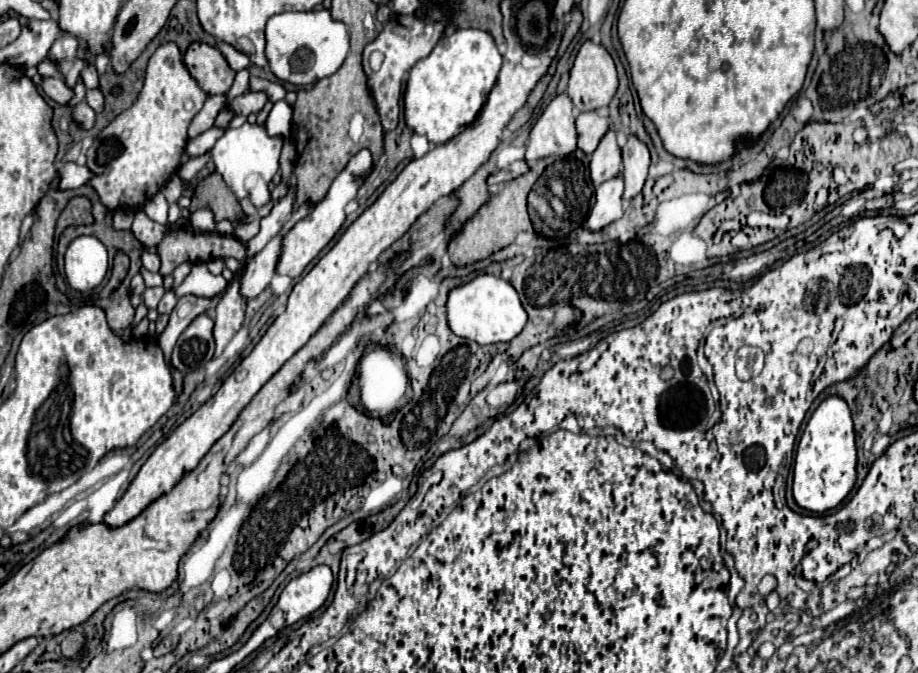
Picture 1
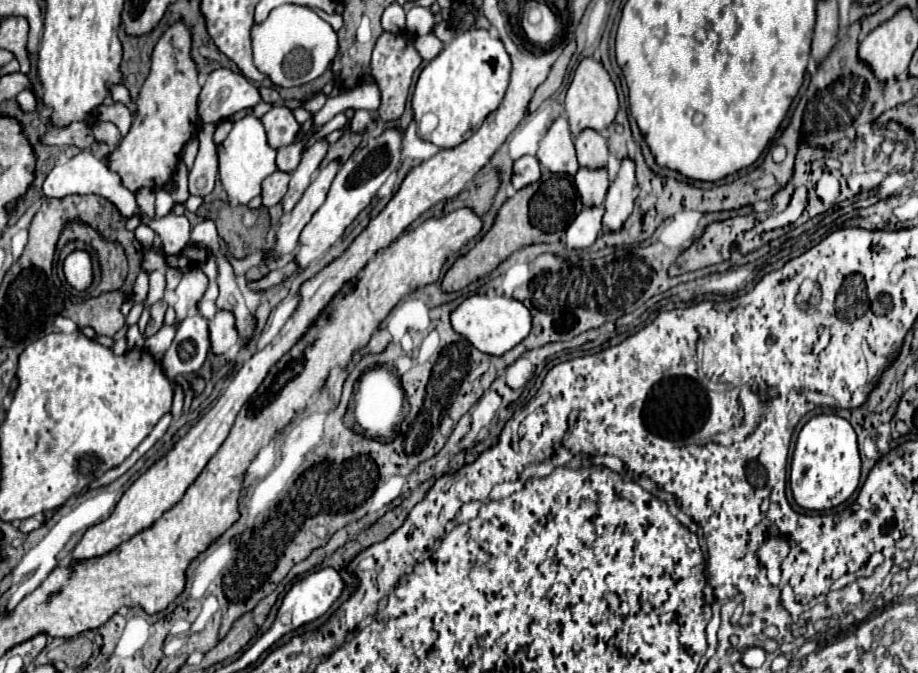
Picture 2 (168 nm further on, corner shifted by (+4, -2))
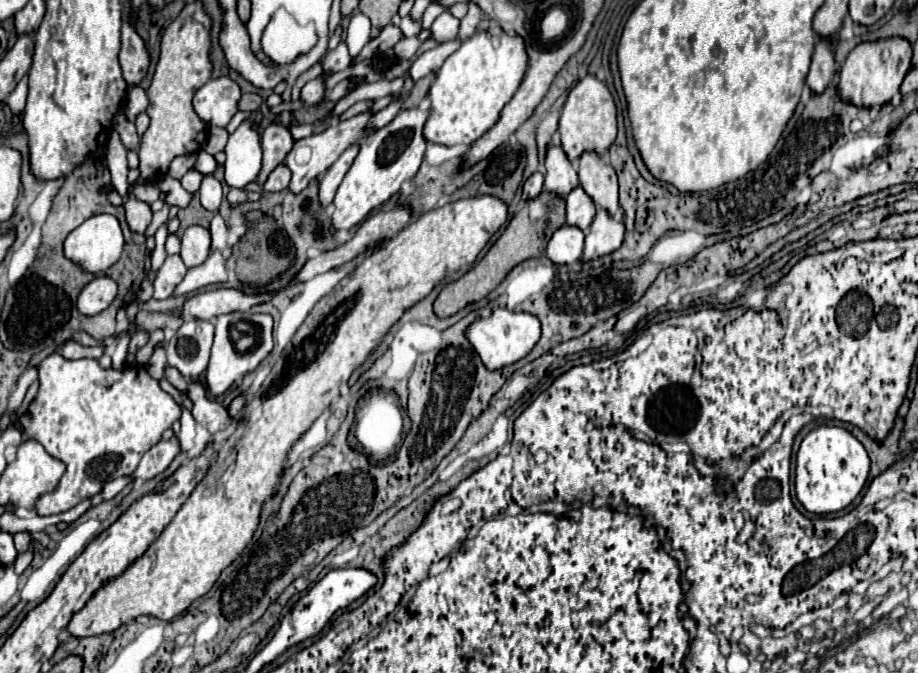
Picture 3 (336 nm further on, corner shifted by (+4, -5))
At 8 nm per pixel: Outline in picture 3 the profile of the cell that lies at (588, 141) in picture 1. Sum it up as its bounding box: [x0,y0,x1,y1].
[578,152,618,216]

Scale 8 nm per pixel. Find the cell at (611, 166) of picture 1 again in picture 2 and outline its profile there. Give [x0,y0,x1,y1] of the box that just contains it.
[574,167,610,207]

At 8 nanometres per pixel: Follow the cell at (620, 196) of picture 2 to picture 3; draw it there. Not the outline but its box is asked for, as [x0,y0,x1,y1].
[582,210,624,262]

